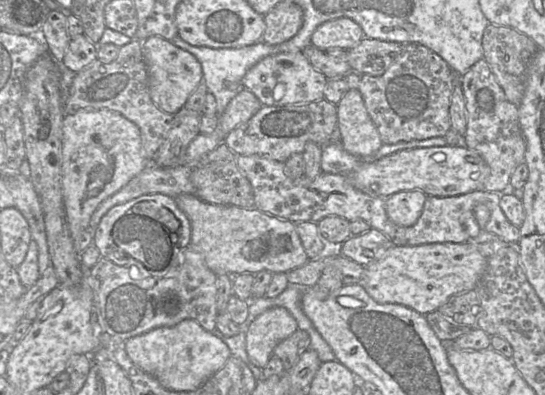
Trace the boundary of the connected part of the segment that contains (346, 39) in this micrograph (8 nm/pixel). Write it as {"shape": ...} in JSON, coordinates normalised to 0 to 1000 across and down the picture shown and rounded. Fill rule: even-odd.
{"shape":[[[626,43],[585,63],[571,91],[571,114],[585,124],[640,127],[668,94],[666,76],[651,53]]]}

